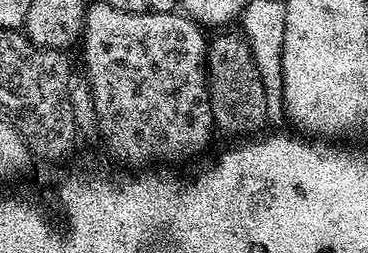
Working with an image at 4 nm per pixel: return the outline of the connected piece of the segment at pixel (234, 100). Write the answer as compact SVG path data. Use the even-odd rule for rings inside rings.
M222 31L208 43L208 90L216 129L227 134L247 136L266 125L265 90L246 37L240 31L233 31Z

